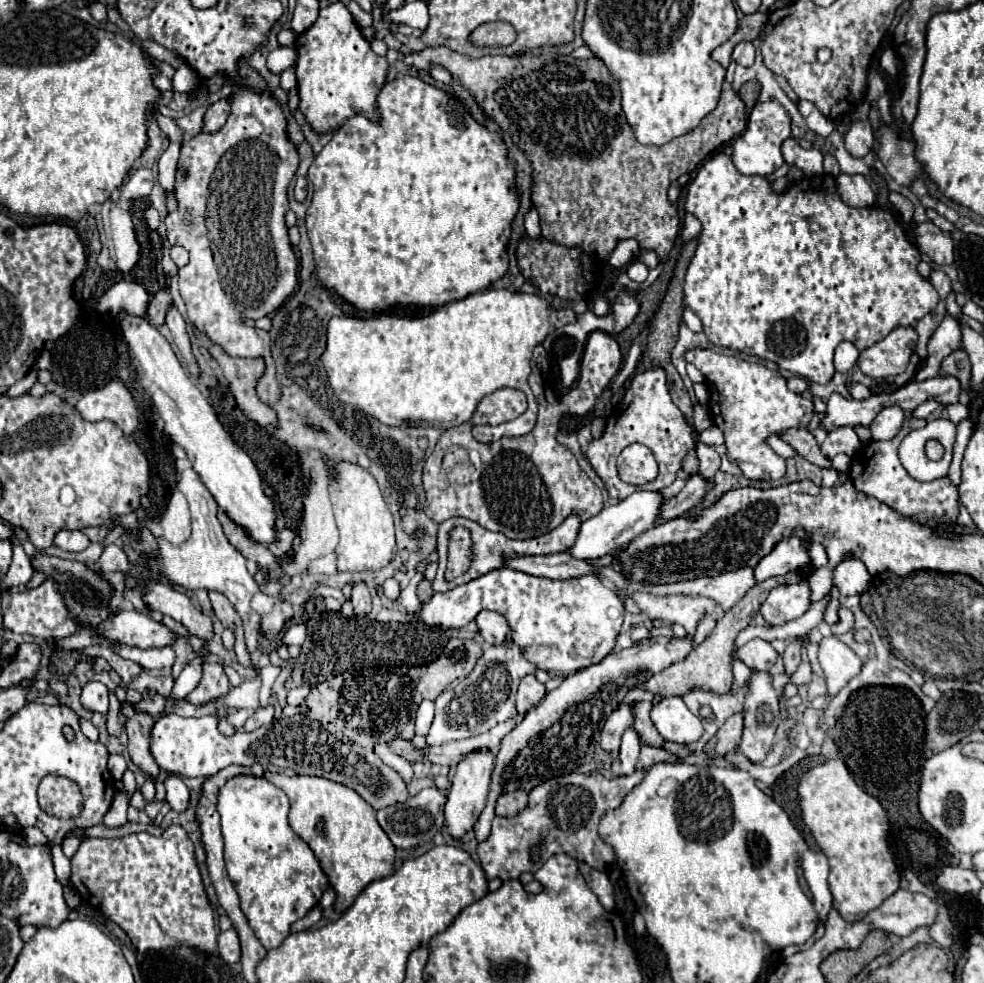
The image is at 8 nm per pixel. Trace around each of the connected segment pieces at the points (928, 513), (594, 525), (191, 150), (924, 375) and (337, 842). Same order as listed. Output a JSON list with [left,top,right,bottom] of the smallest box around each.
[[850,413,960,523],[570,491,668,559],[166,83,298,405],[914,315,962,381],[264,771,394,911]]

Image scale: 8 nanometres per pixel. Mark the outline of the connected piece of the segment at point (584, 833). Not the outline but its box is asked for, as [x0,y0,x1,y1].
[478,769,646,879]

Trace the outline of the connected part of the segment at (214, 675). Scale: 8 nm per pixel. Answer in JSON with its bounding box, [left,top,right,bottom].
[186,663,230,705]

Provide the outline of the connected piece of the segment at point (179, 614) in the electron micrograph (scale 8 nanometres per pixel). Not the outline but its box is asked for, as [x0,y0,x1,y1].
[144,583,212,639]

